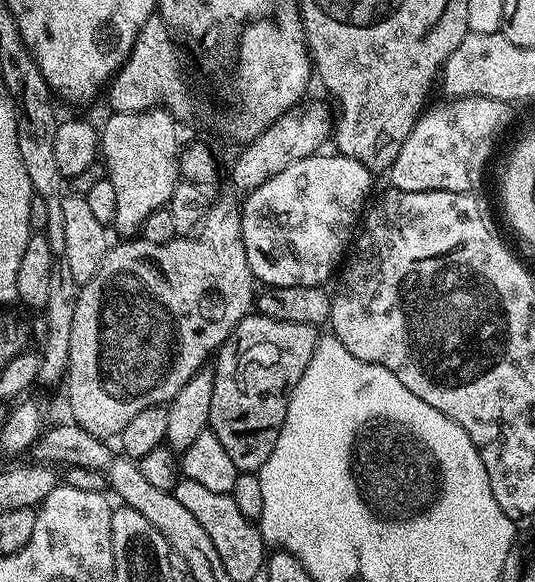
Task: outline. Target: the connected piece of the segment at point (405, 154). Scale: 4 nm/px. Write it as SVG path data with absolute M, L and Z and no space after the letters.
M469 95L454 98L449 104L430 111L417 120L407 141L403 141L395 161L389 166L387 178L393 182L390 184L399 191L472 192L473 179L484 173L485 162L493 155L493 138L512 121L514 108L498 99Z

